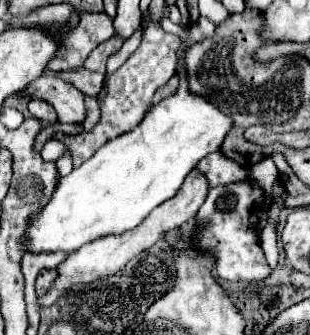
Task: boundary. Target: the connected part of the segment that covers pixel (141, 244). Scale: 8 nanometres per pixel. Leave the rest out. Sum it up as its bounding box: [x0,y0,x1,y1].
[37,168,209,306]

